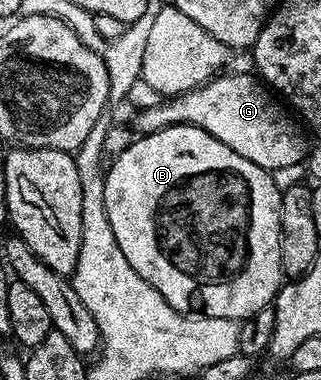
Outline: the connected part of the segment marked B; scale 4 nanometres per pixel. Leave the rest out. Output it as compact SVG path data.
M171 125L157 133L142 135L134 139L129 149L116 156L108 165L105 173L105 205L107 218L111 218L111 230L115 230L115 242L119 242L119 250L123 250L123 258L131 262L135 274L143 278L165 301L177 312L200 314L211 318L227 318L238 322L245 321L264 308L270 307L277 299L277 293L283 287L281 271L281 227L279 226L279 206L282 191L277 189L273 181L273 173L260 168L255 162L248 161L237 154L230 146L224 145L218 138L197 128L195 125Z

